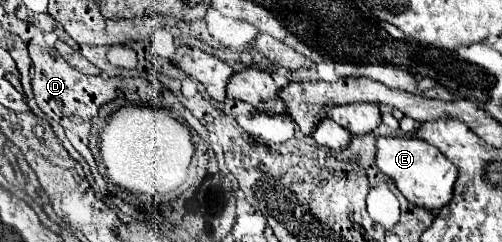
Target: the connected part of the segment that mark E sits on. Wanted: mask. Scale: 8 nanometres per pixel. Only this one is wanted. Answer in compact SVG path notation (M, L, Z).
M377 136L377 168L387 174L403 196L425 210L443 208L453 196L457 166L449 162L435 146L415 136Z

